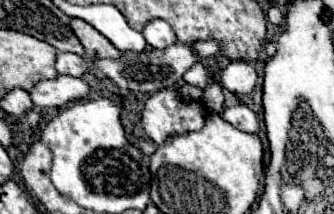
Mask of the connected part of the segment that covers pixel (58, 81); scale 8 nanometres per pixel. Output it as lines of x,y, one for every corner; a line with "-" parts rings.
59,75
49,81
37,81
29,91
35,107
65,107
75,99
83,99
87,93
89,85
69,75

